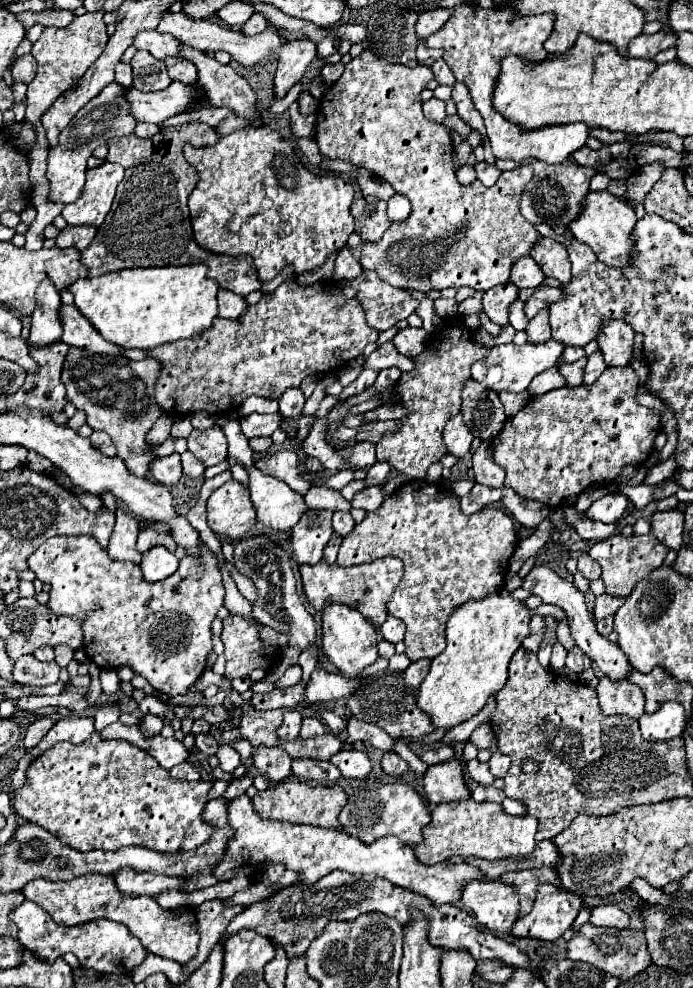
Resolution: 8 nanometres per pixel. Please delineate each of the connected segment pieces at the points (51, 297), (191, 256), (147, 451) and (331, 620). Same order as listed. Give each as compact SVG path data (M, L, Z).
M45 281L37 289L37 307L33 311L33 321L31 321L31 337L29 337L29 347L41 349L53 343L61 341L63 335L63 325L59 317L61 309L61 297L59 291L53 287L53 283Z
M189 123L167 127L151 139L139 139L131 133L123 137L123 143L117 143L117 155L107 155L107 161L119 163L125 169L125 177L117 187L113 211L109 211L103 225L97 229L93 243L81 253L89 277L101 277L129 267L165 267L209 261L211 253L195 245L191 231L187 197L197 183L197 169L183 157L183 145L189 139L209 137L211 131L213 127L205 123Z
M71 347L65 357L65 367L61 379L67 387L69 401L91 403L91 413L87 413L87 425L95 431L105 431L117 445L117 457L125 461L129 471L137 477L147 477L153 459L153 447L147 443L147 433L153 423L163 415L163 409L155 401L155 383L161 373L161 363L155 359L129 361L125 357L109 355L89 355Z
M327 603L325 605L323 623L321 623L321 645L323 645L327 659L347 679L357 677L363 669L373 665L379 657L375 627L365 617L361 617L359 611L349 609L347 605L341 605L341 603Z

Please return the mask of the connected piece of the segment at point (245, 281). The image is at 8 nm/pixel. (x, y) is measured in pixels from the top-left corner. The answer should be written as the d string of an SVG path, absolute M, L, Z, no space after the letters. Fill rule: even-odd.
M213 255L213 267L209 269L209 277L215 279L219 287L239 295L249 295L251 291L257 291L263 285L249 255Z

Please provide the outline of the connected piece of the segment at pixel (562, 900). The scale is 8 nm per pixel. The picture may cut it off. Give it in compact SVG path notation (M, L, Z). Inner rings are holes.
M543 883L537 889L537 899L529 915L519 917L511 929L515 937L535 937L555 941L575 921L583 899L563 887Z

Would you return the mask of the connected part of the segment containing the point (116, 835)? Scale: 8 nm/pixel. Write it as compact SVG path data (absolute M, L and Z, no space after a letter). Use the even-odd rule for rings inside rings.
M95 733L95 737L83 745L57 743L37 757L27 771L27 783L13 795L13 807L19 817L51 831L77 851L115 851L125 845L139 845L159 853L179 853L203 845L213 833L213 827L209 829L209 825L201 821L209 789L211 783L207 781L173 781L147 751L123 739L105 741Z

